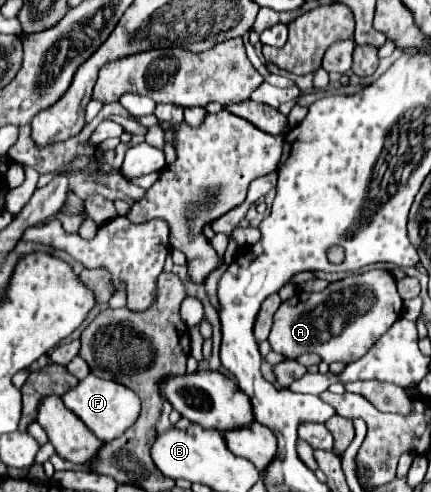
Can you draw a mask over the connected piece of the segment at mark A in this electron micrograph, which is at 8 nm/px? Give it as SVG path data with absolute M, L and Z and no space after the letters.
M372 269L360 275L350 275L330 283L320 293L296 293L284 301L270 331L272 351L286 359L296 359L302 353L316 353L324 363L352 363L364 357L372 345L384 335L402 313L402 297L396 291L396 279L386 269Z

